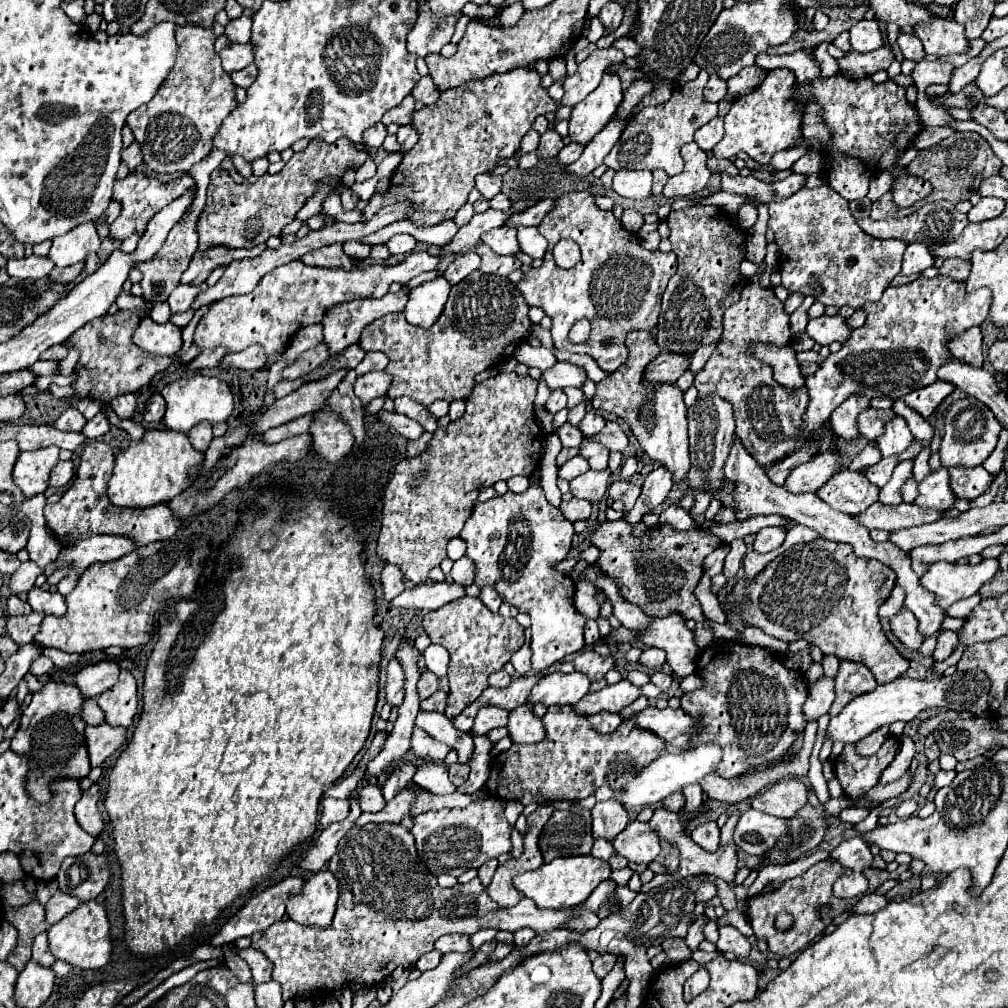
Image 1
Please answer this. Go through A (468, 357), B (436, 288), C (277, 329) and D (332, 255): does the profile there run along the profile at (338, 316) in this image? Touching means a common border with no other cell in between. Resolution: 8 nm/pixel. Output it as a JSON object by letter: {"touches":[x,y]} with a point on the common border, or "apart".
{"A":{"touches":[377,319]},"B":{"touches":[407,300]},"C":{"touches":[352,300]},"D":"apart"}

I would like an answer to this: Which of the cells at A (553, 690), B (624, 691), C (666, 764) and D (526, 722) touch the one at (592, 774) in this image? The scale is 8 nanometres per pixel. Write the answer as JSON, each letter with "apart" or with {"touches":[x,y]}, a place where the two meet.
{"A":{"touches":[560,705]},"B":{"touches":[577,711]},"C":{"touches":[641,771]},"D":{"touches":[535,742]}}

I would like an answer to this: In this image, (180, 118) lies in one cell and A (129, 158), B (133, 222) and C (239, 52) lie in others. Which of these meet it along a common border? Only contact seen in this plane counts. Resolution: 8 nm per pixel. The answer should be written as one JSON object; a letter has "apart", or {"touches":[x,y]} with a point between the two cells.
{"A":{"touches":[140,149]},"B":{"touches":[169,176]},"C":{"touches":[221,65]}}

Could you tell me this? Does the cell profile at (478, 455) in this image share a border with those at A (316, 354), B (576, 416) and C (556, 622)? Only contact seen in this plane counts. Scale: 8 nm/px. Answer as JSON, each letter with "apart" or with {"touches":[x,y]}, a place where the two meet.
{"A":"apart","B":"apart","C":{"touches":[467,519]}}

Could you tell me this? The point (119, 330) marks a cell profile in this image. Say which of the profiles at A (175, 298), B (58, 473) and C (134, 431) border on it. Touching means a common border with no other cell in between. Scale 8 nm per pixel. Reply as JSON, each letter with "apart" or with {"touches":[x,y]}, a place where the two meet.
{"A":"apart","B":"apart","C":"apart"}

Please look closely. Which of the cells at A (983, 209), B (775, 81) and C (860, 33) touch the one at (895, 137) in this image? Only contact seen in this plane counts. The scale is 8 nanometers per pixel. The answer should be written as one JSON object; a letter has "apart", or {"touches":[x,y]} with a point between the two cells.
{"A":"apart","B":{"touches":[794,100]},"C":"apart"}

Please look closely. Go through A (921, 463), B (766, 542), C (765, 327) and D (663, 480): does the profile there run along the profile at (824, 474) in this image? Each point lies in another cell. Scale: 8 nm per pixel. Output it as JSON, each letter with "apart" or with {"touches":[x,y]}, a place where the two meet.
{"A":"apart","B":"apart","C":{"touches":[826,450]},"D":"apart"}

